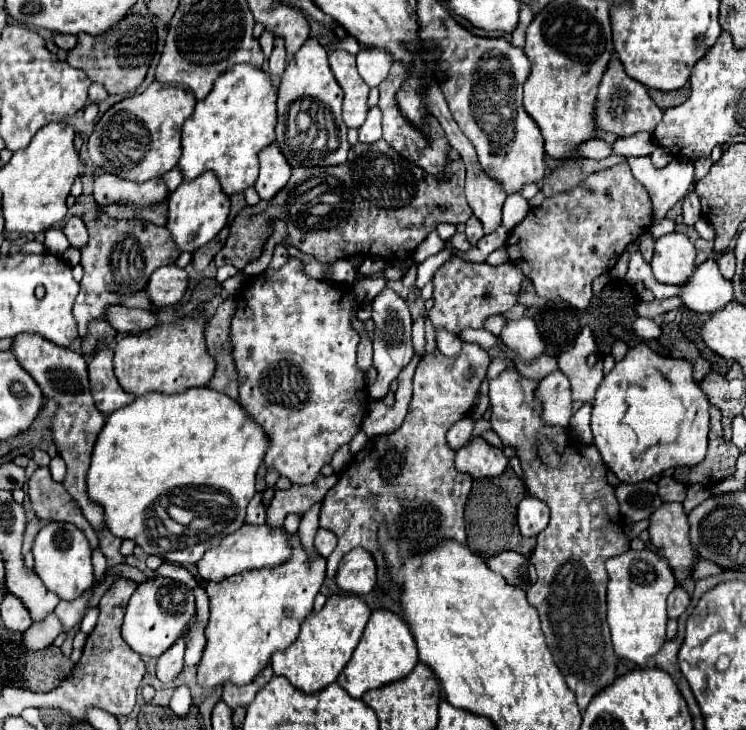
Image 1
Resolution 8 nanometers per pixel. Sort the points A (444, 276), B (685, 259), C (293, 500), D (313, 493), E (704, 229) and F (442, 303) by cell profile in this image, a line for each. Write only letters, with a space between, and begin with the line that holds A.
A F
B
C D
E

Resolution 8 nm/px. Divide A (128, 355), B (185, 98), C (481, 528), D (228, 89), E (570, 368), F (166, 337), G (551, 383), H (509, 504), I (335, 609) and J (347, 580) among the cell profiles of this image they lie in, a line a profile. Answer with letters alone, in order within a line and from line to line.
A F
B
C H
D
E
G
I
J

